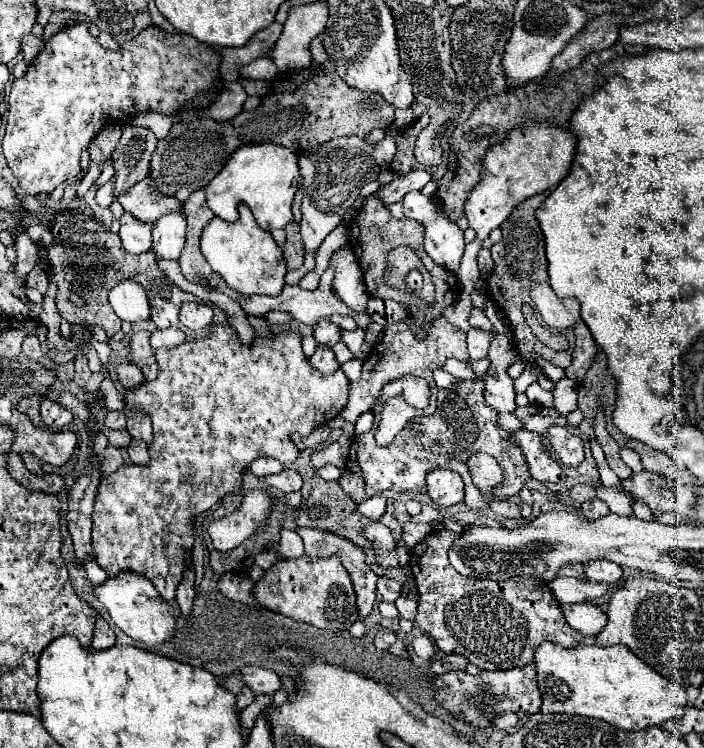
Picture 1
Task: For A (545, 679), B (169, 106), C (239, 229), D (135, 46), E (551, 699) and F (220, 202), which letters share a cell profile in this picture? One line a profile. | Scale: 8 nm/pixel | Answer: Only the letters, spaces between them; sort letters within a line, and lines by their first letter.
A E
B D
C
F

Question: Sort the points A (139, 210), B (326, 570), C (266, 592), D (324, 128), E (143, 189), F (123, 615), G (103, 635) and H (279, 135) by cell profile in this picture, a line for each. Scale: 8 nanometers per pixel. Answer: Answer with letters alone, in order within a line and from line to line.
A E
B C
D H
F
G

